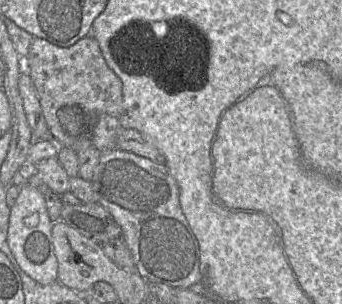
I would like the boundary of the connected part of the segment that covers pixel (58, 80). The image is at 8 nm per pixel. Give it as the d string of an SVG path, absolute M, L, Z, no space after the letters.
M88 35L70 47L59 47L34 37L26 56L29 73L52 136L76 153L92 147L93 132L101 115L125 119L123 85L107 65L98 41Z

